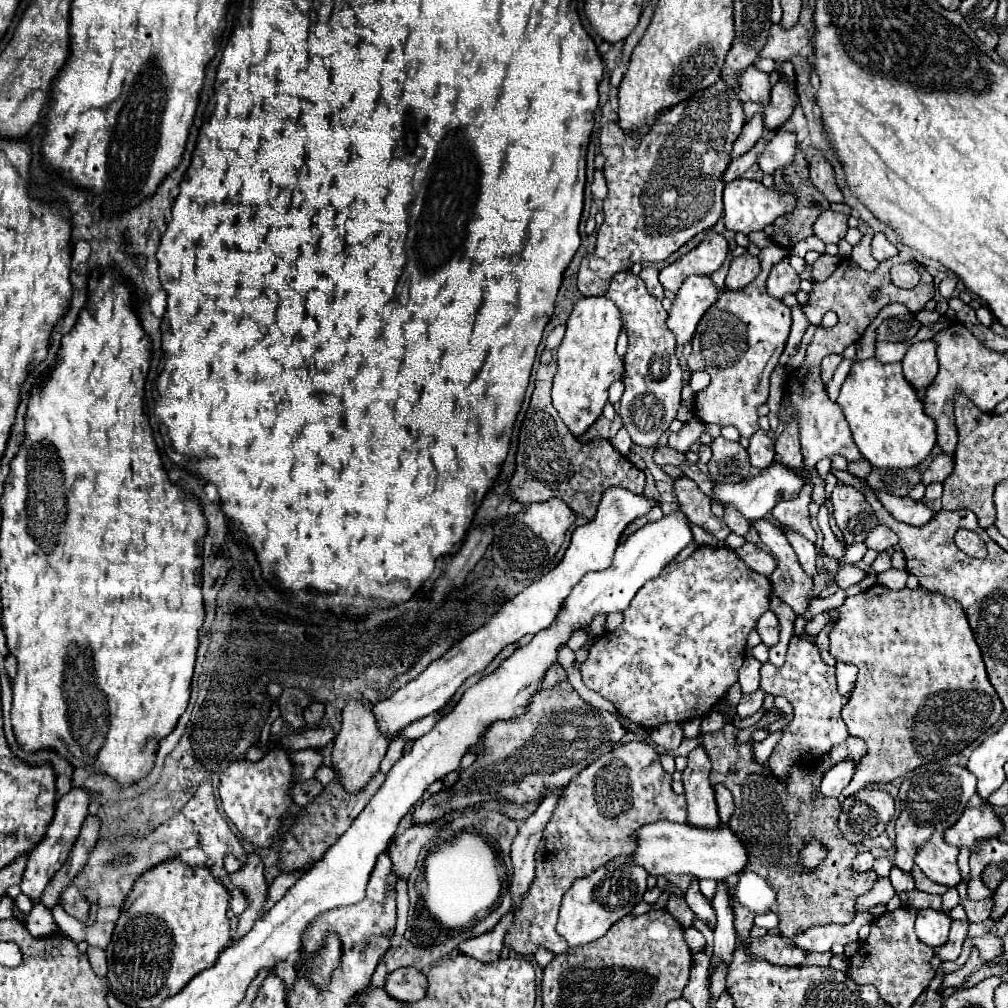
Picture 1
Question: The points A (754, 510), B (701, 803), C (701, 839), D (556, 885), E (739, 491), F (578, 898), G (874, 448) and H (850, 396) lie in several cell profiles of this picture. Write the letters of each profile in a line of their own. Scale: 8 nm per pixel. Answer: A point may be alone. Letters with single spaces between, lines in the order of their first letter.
A E
B
C
D
F
G H

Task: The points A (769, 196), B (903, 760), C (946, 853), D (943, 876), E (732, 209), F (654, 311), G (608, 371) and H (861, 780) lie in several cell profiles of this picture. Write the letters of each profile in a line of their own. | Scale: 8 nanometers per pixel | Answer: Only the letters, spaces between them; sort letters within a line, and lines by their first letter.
A E
B H
C D
F
G

